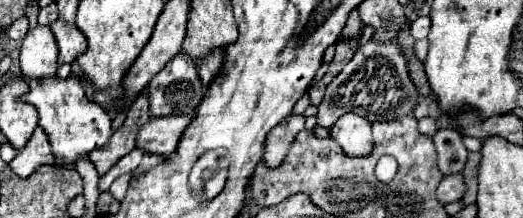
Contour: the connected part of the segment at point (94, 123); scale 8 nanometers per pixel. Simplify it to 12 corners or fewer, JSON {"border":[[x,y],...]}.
{"border":[[77,77],[27,81],[55,167],[109,143]]}

